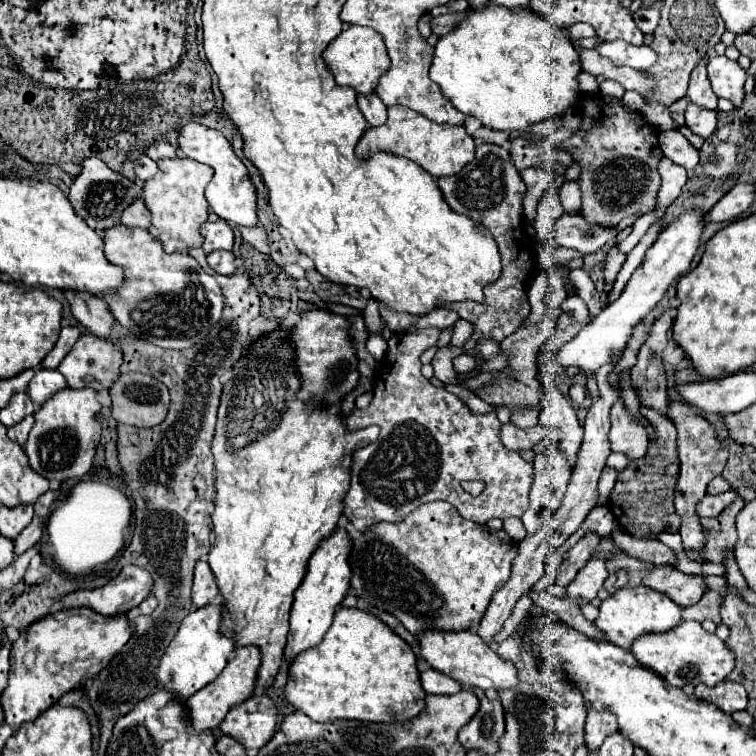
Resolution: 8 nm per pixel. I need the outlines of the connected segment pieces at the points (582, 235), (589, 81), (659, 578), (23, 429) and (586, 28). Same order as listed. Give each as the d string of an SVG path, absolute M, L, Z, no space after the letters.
M635 213L612 229L602 229L598 225L590 225L582 219L582 215L562 215L554 225L554 241L562 247L578 249L580 253L596 253L606 241L614 240L616 233L627 226L632 226L642 215Z
M580 73L578 75L578 81L580 81L580 91L582 93L594 93L598 89L598 83L596 83L596 77L590 75L590 73Z
M616 551L616 555L608 561L608 571L616 573L624 569L628 573L628 587L648 585L668 597L672 597L678 605L688 607L694 605L706 591L702 577L688 577L676 571L672 565L650 565L632 559L624 551Z
M28 415L26 419L22 419L20 423L16 423L16 425L12 425L12 427L8 429L8 437L10 437L12 441L24 445L24 443L28 441L28 431L32 429L32 423L34 423L34 417Z
M576 23L576 25L572 25L572 27L568 29L568 35L570 35L572 39L582 39L582 37L594 37L596 31L594 31L594 27L588 25L588 23Z

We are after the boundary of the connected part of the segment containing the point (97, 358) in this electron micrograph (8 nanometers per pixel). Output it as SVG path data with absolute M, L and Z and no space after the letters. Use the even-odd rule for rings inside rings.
M82 335L64 361L58 365L58 371L66 377L70 389L110 389L120 375L122 351L112 343L96 337Z

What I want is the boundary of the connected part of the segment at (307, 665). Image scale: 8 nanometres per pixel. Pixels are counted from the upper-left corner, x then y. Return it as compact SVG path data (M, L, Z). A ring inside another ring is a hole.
M338 607L334 613L334 623L324 639L316 647L302 651L302 655L290 663L284 697L290 705L294 705L294 709L300 709L314 721L408 721L422 711L426 693L420 685L416 655L404 639L400 639L378 617L372 617L360 609Z

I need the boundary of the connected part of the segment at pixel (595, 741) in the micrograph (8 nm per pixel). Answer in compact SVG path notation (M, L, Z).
M588 707L588 719L586 719L586 747L590 751L600 749L606 735L616 731L616 715L612 711L596 711L594 707Z

